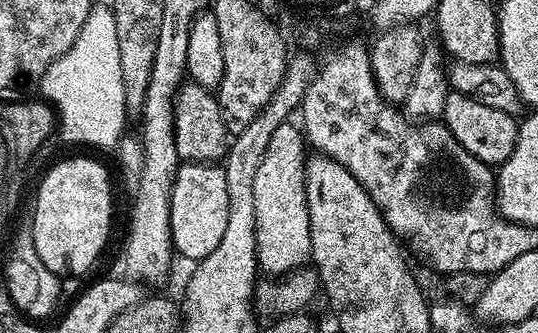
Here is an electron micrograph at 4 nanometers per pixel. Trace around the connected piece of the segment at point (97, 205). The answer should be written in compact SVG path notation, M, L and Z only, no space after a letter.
M85 156L66 158L56 173L52 173L44 184L39 197L37 223L33 229L33 245L43 266L51 270L58 278L81 276L93 268L93 263L101 256L105 243L109 240L109 227L113 224L113 188L109 185L109 172L97 160L88 160Z

